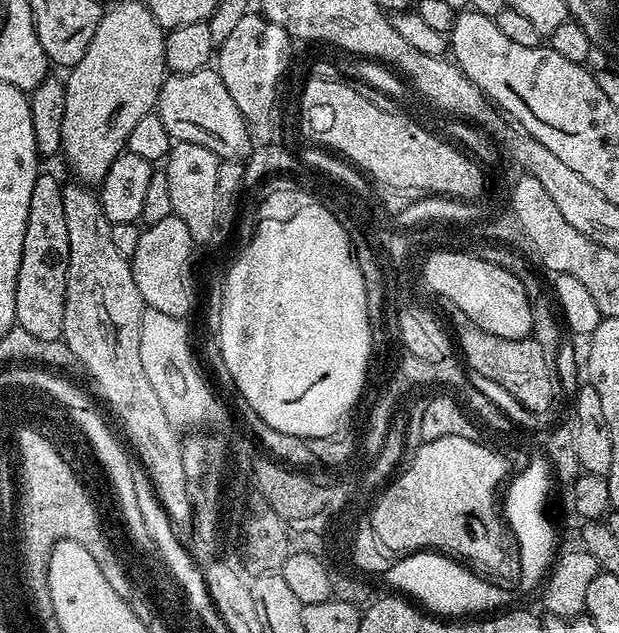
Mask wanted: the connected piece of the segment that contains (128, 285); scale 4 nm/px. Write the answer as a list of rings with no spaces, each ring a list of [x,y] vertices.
[[[72,180],[72,183],[64,186],[62,208],[66,212],[66,236],[70,239],[63,342],[70,346],[71,351],[83,366],[83,373],[87,377],[92,377],[93,384],[100,389],[101,396],[108,401],[113,416],[120,421],[120,426],[124,429],[125,436],[128,437],[127,445],[130,447],[139,469],[148,474],[153,492],[157,494],[162,508],[165,509],[170,524],[178,535],[191,535],[194,530],[192,522],[193,491],[188,490],[190,479],[184,463],[182,438],[176,427],[170,424],[165,410],[162,409],[158,395],[155,394],[154,387],[150,385],[150,379],[142,368],[142,352],[138,352],[142,316],[146,307],[138,292],[138,284],[134,284],[131,261],[120,255],[114,239],[110,237],[112,223],[106,220],[106,212],[102,212],[102,204],[95,189]]]

